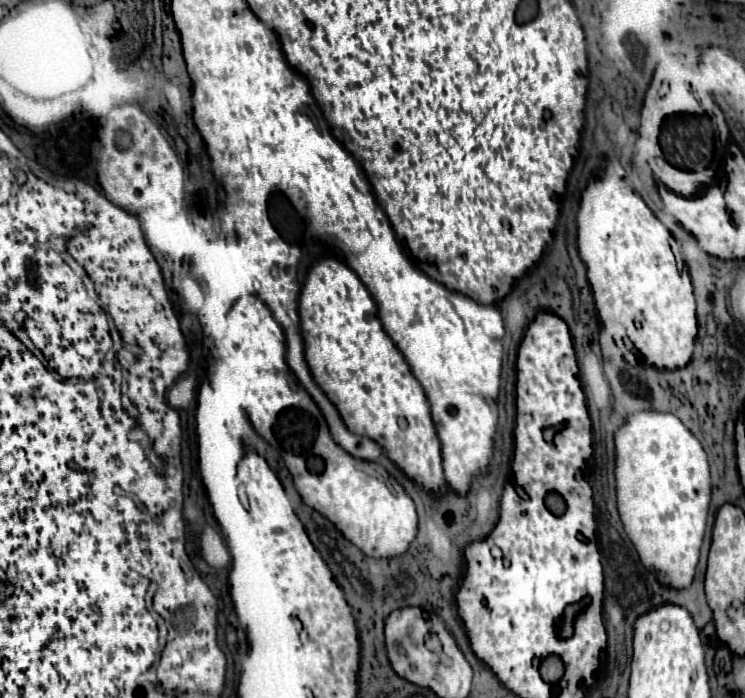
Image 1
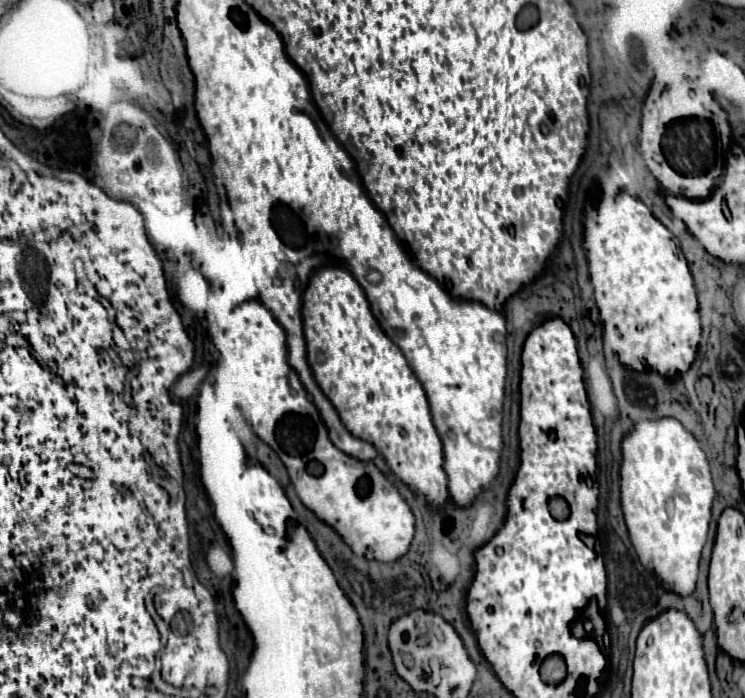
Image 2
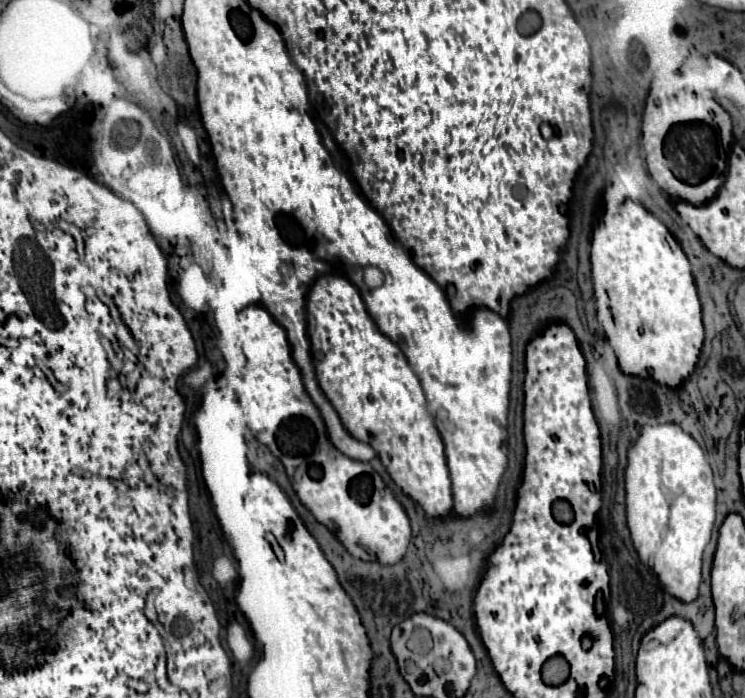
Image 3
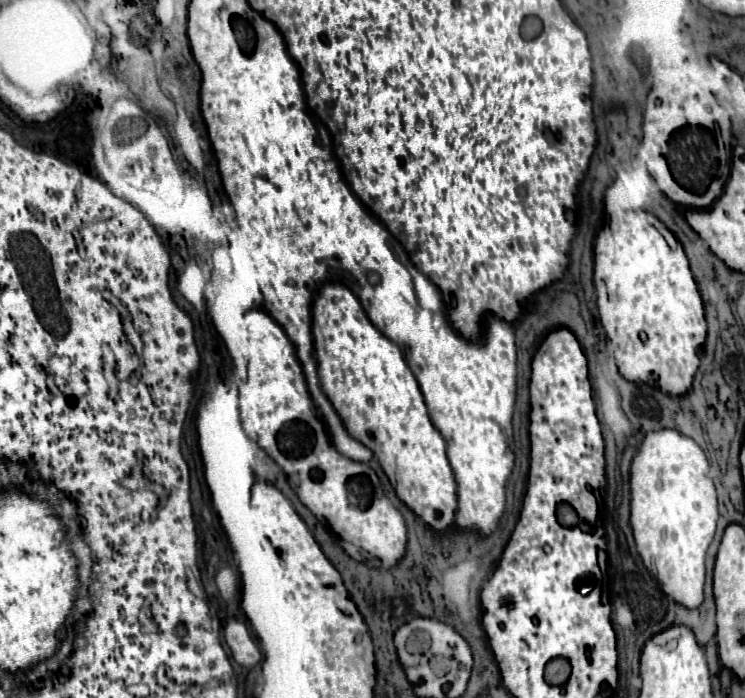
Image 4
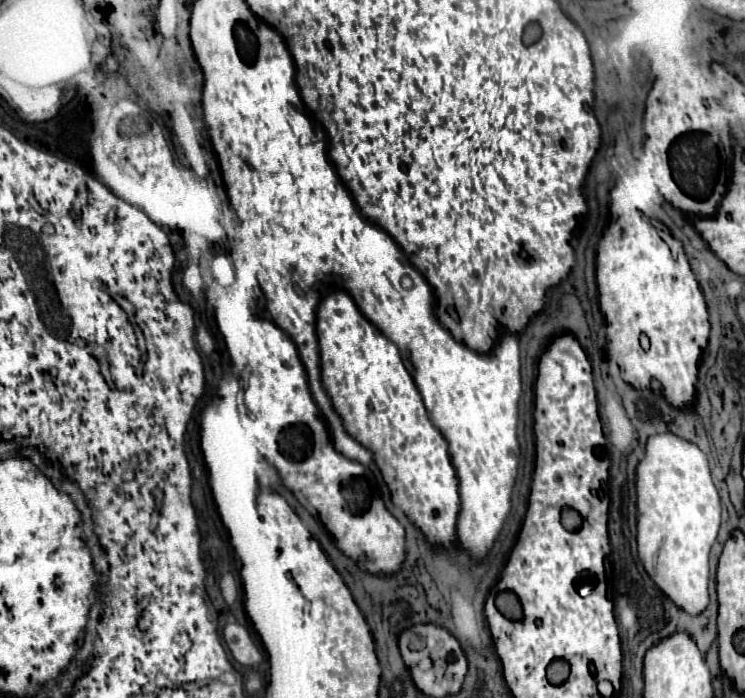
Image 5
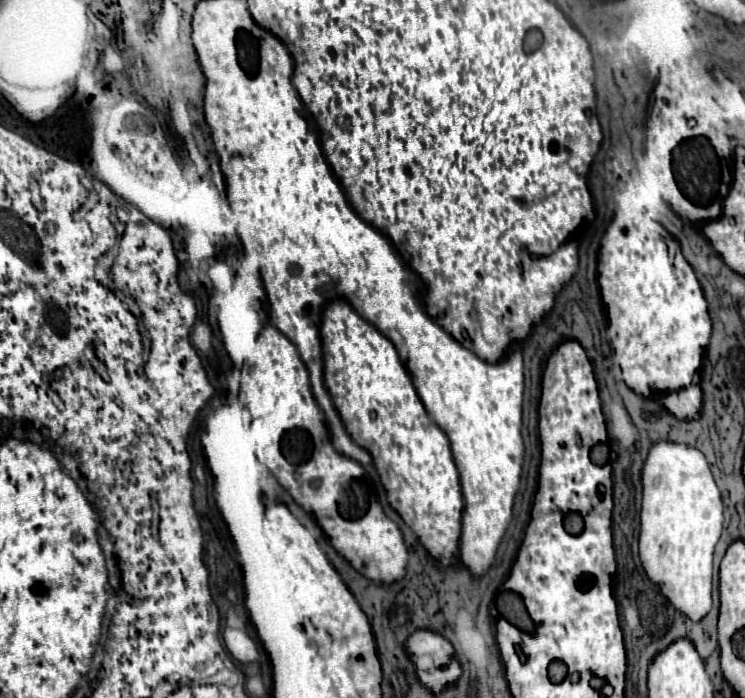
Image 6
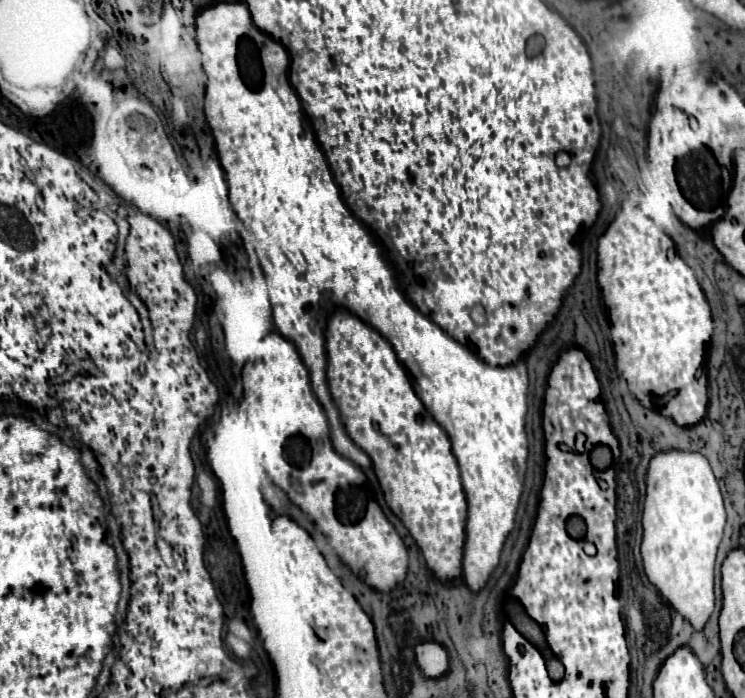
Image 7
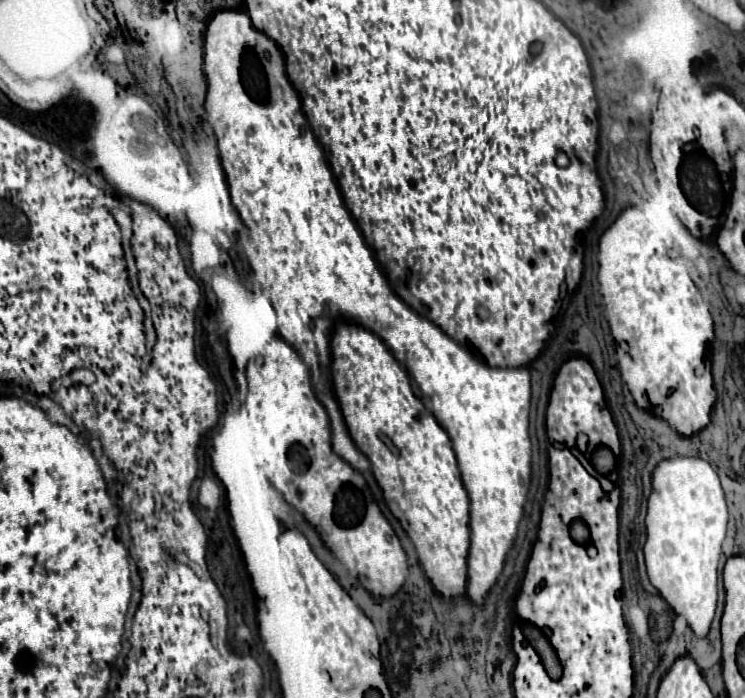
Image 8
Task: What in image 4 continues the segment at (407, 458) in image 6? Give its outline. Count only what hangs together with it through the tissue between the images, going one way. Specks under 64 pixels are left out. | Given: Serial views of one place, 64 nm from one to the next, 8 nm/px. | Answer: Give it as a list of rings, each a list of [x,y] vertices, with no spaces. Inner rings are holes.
[[[324,284],[318,290],[312,302],[312,336],[320,386],[342,418],[346,430],[378,456],[380,466],[390,478],[390,484],[396,488],[398,498],[410,510],[414,510],[414,514],[418,514],[428,526],[436,530],[448,528],[454,522],[458,502],[454,474],[446,458],[446,442],[430,422],[422,390],[400,348],[378,328],[374,328],[354,292],[342,284]]]

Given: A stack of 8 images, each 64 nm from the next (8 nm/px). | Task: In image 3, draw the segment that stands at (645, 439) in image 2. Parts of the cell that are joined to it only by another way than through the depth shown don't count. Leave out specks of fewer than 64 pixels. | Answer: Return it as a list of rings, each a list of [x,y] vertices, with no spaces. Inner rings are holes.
[[[666,422],[656,426],[642,426],[636,442],[628,448],[628,464],[624,470],[626,480],[626,518],[634,548],[640,561],[651,568],[664,584],[664,588],[682,602],[692,602],[698,596],[702,552],[710,542],[714,526],[716,488],[712,482],[712,468],[700,444],[686,434],[678,424]]]

